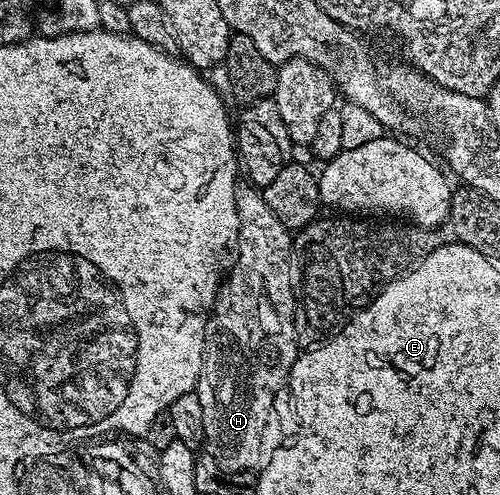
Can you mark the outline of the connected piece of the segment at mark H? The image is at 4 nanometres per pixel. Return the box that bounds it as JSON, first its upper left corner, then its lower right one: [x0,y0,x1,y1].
[195,182,299,472]

